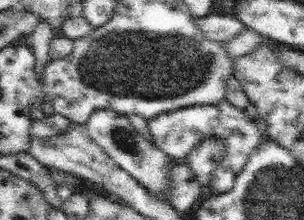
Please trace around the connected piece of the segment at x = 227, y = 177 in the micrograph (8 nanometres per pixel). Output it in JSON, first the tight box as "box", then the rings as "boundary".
{"box":[147,100,266,195],"boundary":[[[228,100],[220,101],[216,105],[195,105],[158,114],[147,121],[148,130],[152,134],[155,145],[174,160],[183,162],[193,147],[206,139],[222,139],[225,142],[223,161],[212,173],[211,181],[214,195],[231,191],[235,177],[248,162],[249,154],[266,140],[260,124],[246,116],[246,110],[232,105]]]}

